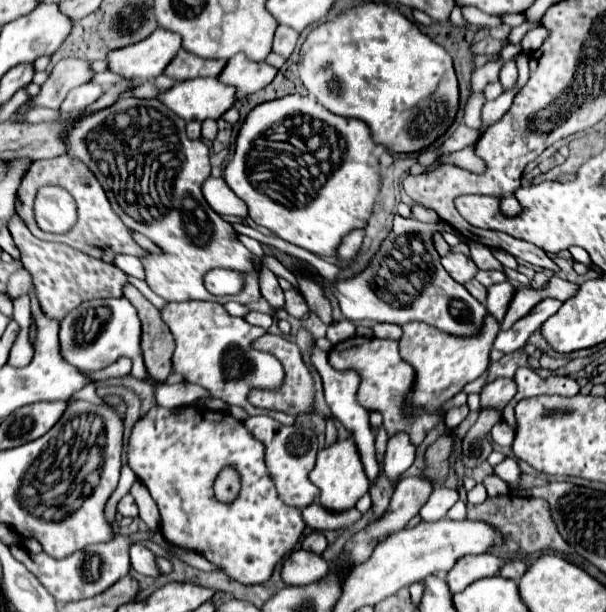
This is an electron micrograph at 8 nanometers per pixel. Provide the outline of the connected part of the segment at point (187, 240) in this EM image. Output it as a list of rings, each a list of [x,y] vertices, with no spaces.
[[[121,97],[111,107],[81,115],[77,119],[71,119],[71,123],[65,125],[65,131],[61,135],[63,143],[67,145],[67,155],[77,157],[83,161],[91,173],[95,173],[97,181],[103,185],[109,203],[113,211],[119,215],[119,219],[149,237],[161,253],[147,253],[141,257],[141,263],[145,267],[145,281],[147,285],[165,301],[217,301],[227,303],[225,297],[215,297],[207,293],[203,285],[203,277],[209,269],[215,267],[227,267],[227,269],[243,269],[249,273],[247,287],[243,293],[235,295],[233,301],[249,305],[259,299],[259,269],[261,259],[255,257],[251,251],[245,249],[245,245],[237,239],[237,233],[233,227],[219,217],[209,203],[205,201],[201,193],[201,185],[211,173],[209,167],[209,149],[203,141],[191,141],[185,135],[185,121],[177,117],[171,109],[167,109],[159,99],[135,99],[135,97]]]

